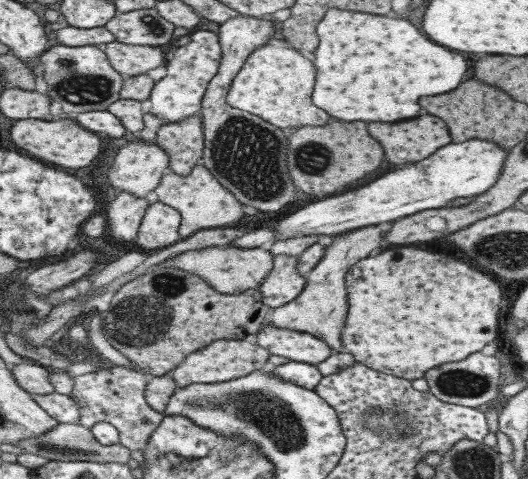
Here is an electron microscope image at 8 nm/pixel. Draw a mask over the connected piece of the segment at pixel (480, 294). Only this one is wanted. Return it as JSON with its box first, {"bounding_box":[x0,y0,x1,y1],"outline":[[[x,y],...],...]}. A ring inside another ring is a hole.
{"bounding_box":[340,246,502,380],"outline":[[[385,246],[382,250],[384,252],[380,252],[380,254],[375,254],[374,256],[370,254],[370,256],[355,262],[346,270],[343,278],[347,293],[348,310],[344,328],[342,328],[340,333],[340,342],[342,342],[341,346],[346,348],[348,353],[352,354],[354,361],[358,361],[376,372],[383,372],[404,380],[416,380],[416,378],[422,378],[428,368],[434,368],[434,366],[440,366],[440,364],[446,364],[447,362],[458,362],[458,360],[466,358],[468,354],[478,352],[482,346],[486,346],[490,340],[496,338],[498,310],[500,310],[502,294],[500,294],[498,284],[490,276],[486,276],[486,274],[482,274],[478,270],[472,270],[466,264],[456,262],[452,258],[446,258],[446,256],[440,256],[440,254],[432,254],[432,252],[424,252],[424,250],[418,250],[418,248]]]}

